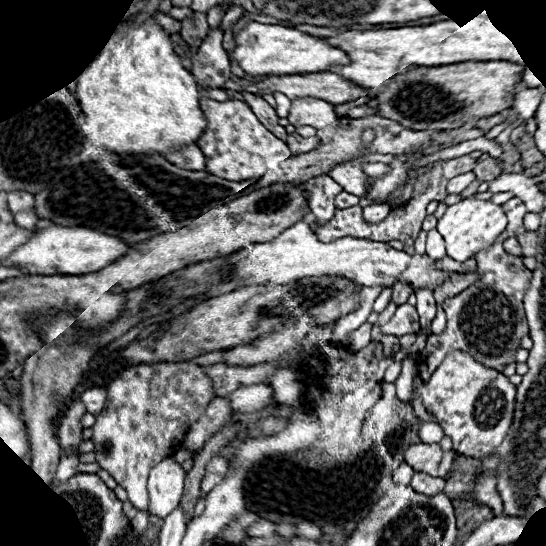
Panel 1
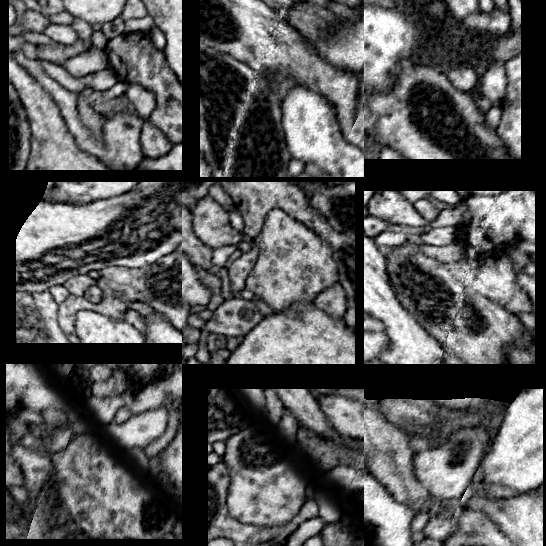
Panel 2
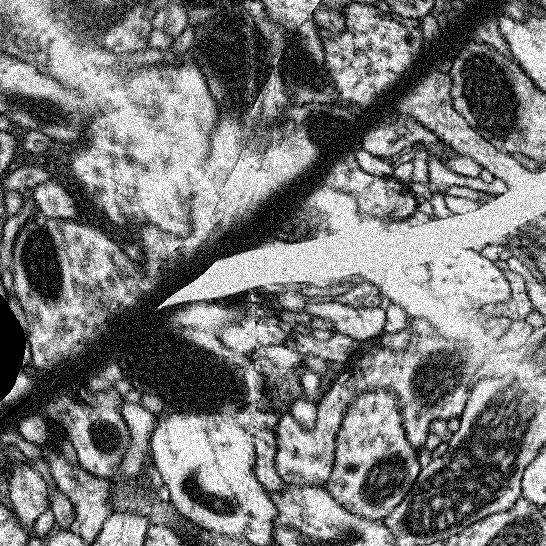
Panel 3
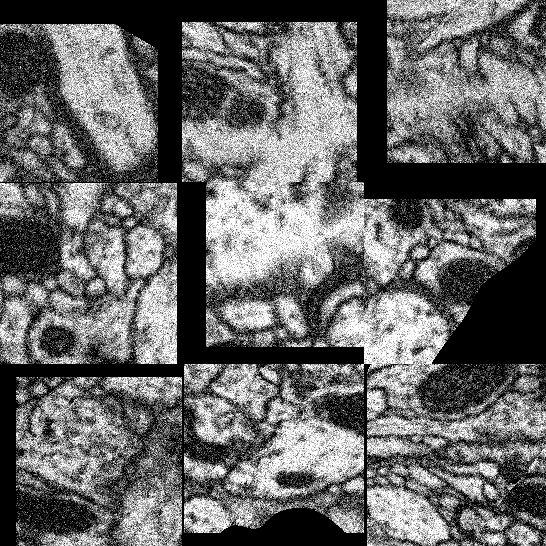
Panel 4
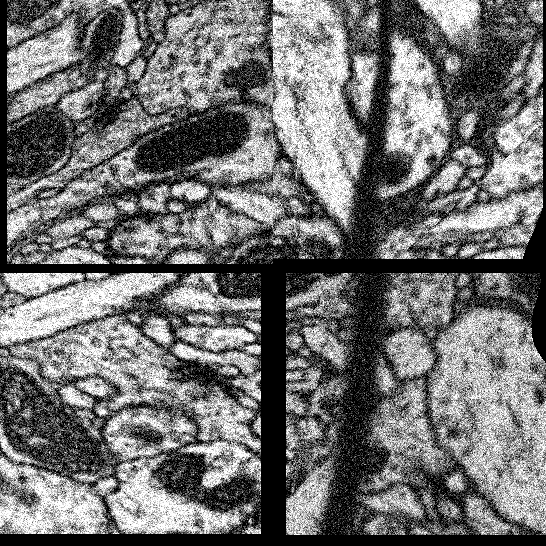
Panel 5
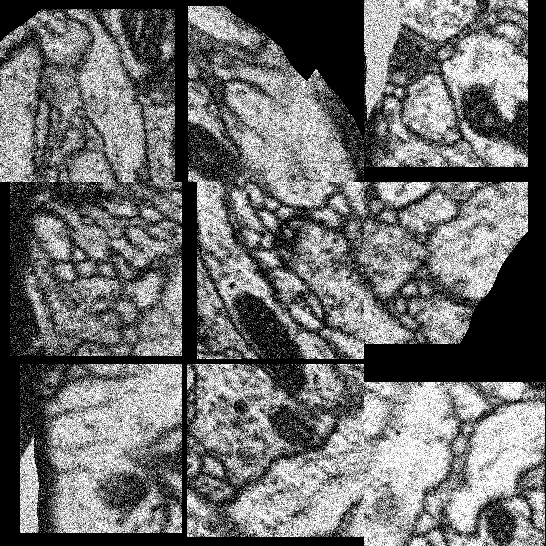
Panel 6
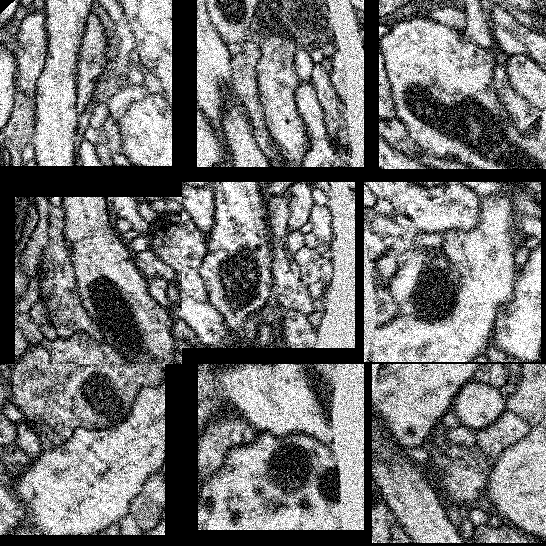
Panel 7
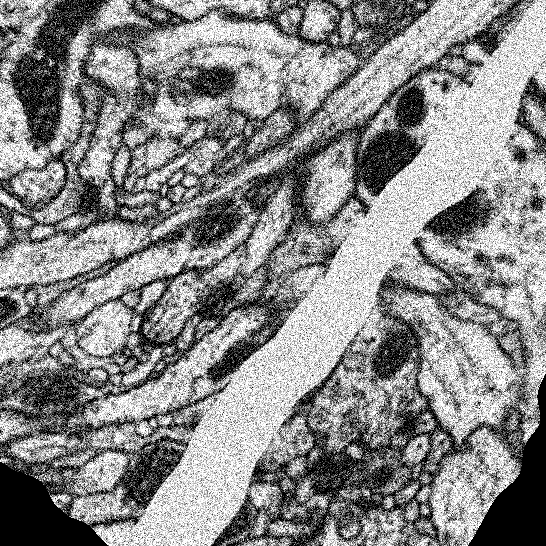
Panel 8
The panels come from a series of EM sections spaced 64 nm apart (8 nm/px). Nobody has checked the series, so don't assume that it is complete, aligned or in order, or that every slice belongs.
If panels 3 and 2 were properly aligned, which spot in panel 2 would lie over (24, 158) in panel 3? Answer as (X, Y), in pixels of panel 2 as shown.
(477, 59)

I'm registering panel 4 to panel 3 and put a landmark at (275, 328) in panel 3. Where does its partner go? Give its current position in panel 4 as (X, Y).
(540, 145)

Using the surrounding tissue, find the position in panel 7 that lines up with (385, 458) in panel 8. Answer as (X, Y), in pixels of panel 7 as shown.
(0, 397)

